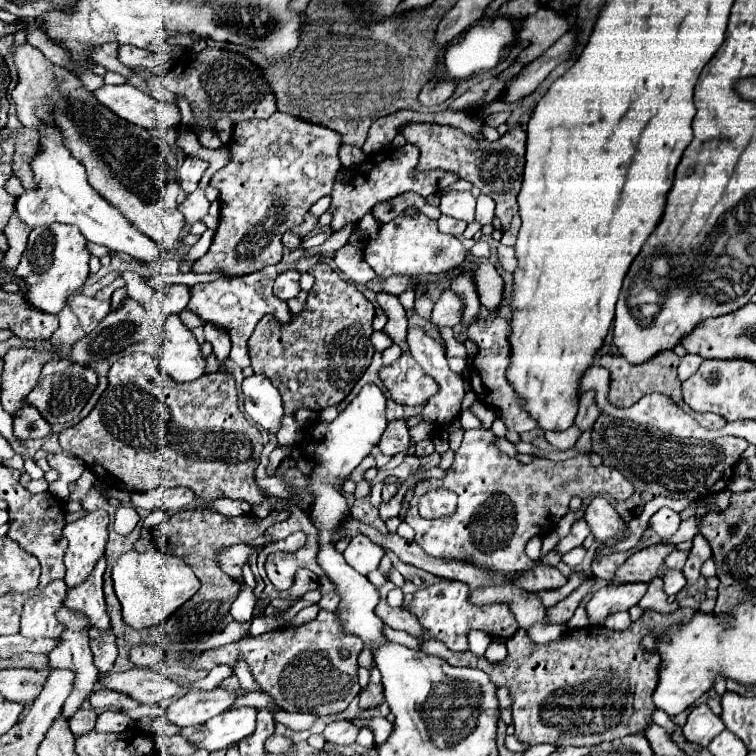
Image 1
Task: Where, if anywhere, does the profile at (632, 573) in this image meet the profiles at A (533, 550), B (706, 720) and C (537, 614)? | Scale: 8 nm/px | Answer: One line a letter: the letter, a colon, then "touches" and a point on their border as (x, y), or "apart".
A: apart
B: apart
C: apart

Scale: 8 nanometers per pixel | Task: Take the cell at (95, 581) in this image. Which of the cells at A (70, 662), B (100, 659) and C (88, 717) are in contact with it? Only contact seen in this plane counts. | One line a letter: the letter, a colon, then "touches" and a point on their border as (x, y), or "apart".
A: touches (78, 612)
B: touches (99, 629)
C: apart

